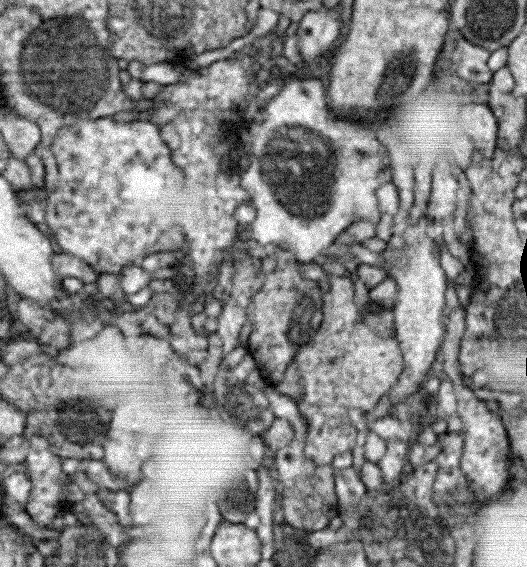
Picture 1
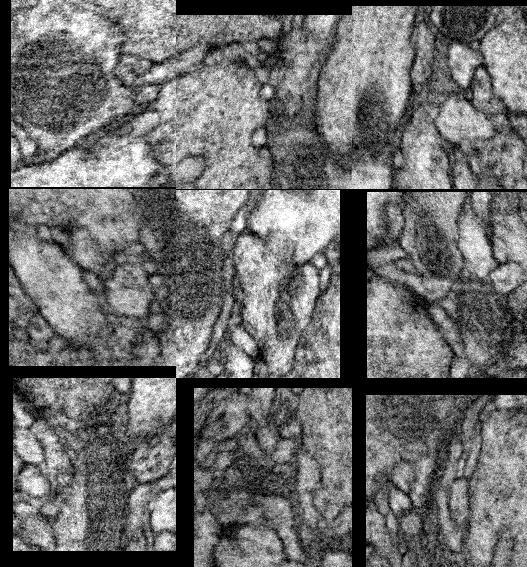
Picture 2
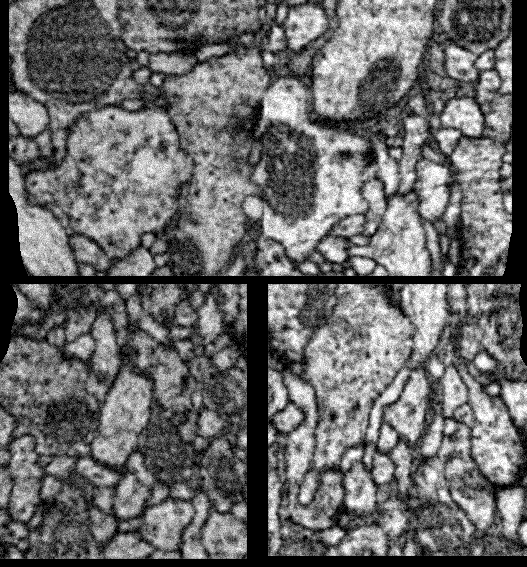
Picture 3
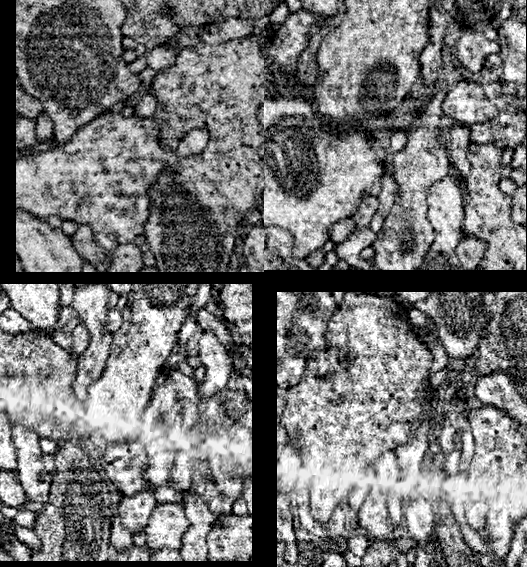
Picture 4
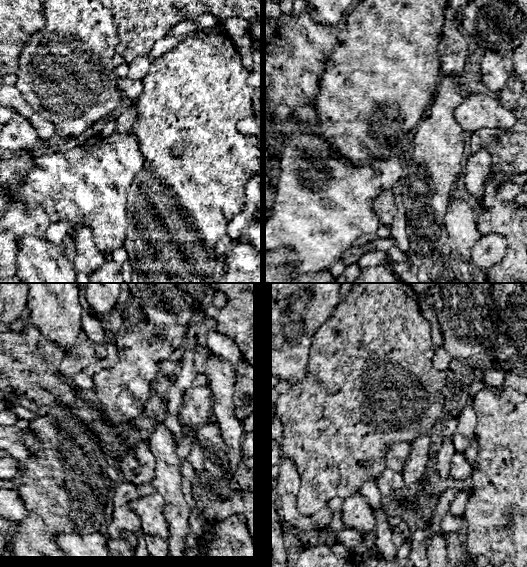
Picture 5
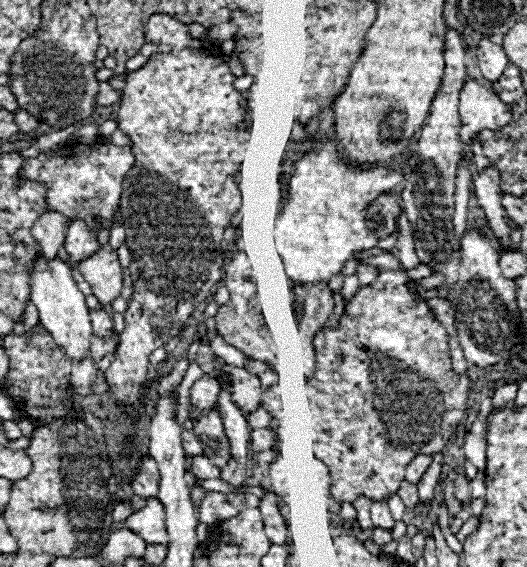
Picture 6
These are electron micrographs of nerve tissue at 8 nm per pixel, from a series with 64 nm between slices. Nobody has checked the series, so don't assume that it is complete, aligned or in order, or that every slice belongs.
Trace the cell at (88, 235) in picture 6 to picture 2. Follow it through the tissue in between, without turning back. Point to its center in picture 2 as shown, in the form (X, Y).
(90, 258)

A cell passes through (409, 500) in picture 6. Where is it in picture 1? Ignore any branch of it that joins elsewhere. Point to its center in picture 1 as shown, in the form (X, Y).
(370, 473)

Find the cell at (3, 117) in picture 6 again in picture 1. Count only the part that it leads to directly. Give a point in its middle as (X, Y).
(18, 174)

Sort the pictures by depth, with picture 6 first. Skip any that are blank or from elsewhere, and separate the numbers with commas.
6, 5, 2, 4, 3, 1

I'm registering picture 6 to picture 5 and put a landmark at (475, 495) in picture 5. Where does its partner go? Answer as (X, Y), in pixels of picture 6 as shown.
(478, 526)

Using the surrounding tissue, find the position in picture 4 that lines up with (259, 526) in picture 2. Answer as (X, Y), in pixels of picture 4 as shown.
(243, 513)

